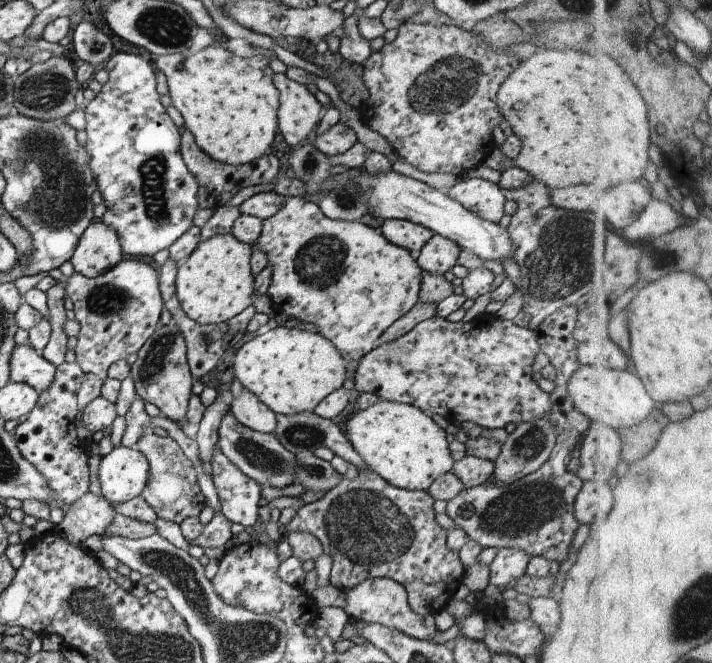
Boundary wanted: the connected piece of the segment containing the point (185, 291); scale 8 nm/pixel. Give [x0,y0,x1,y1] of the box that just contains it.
[175,232,275,325]

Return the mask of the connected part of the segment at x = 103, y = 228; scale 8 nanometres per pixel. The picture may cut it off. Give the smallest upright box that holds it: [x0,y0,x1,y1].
[70,219,123,278]

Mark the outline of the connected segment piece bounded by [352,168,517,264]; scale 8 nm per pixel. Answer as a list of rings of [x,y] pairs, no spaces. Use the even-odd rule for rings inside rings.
[[[362,168],[358,176],[354,176],[352,184],[358,184],[358,188],[364,192],[364,198],[368,202],[368,214],[377,218],[404,219],[415,222],[424,228],[431,230],[433,234],[440,234],[456,242],[461,249],[472,250],[478,258],[490,262],[504,260],[514,261],[514,252],[517,245],[512,242],[509,230],[502,228],[500,224],[488,222],[471,212],[468,212],[458,202],[452,200],[444,191],[429,186],[427,183],[412,177],[400,174],[393,169],[381,171],[376,174],[369,173]]]

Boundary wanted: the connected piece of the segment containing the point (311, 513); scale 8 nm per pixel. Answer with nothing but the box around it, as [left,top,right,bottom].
[284,468,465,616]

